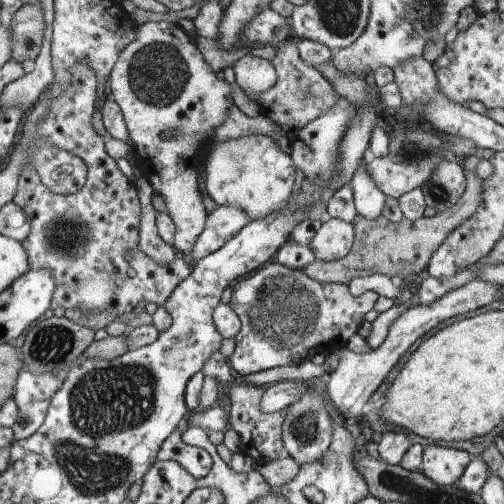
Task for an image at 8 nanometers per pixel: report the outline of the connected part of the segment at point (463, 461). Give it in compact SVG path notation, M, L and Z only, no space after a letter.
M438 445L424 446L420 472L440 486L452 486L463 476L470 453Z

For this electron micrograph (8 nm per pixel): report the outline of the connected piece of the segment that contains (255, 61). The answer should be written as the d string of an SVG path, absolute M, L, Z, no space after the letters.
M252 54L242 56L232 67L236 84L255 103L260 93L266 93L278 80L275 65L268 59Z

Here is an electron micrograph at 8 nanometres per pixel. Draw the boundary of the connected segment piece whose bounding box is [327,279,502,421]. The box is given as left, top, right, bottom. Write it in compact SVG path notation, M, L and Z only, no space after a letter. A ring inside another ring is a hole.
M482 279L473 280L466 286L445 293L439 301L432 301L432 304L428 304L428 306L410 306L400 318L392 322L388 336L375 351L368 354L358 354L344 347L340 352L343 355L340 358L340 366L332 374L329 374L330 382L327 385L328 398L336 406L337 411L348 421L360 421L363 415L362 408L367 404L370 396L376 392L394 366L398 364L402 355L420 336L430 332L432 328L436 328L439 323L442 324L442 322L454 318L454 316L474 312L478 308L484 308L492 302L500 300L501 287L500 284L492 284L492 282L486 282Z

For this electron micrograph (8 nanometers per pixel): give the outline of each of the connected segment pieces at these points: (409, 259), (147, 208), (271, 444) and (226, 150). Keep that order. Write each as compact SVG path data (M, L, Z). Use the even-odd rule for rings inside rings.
M477 153L461 162L466 171L467 188L452 208L432 217L419 218L414 222L404 218L400 222L390 222L384 218L384 215L380 215L376 220L370 220L356 214L352 222L354 242L352 242L349 254L332 262L315 260L303 270L320 283L342 283L345 285L348 285L353 278L378 273L401 283L417 278L421 274L420 272L430 264L431 257L434 256L440 245L443 245L450 234L460 224L472 217L479 206L483 204L483 180L476 176L476 166L481 159L480 153Z
M143 175L135 181L136 186L139 186L143 205L143 224L140 225L140 251L150 255L156 262L172 264L179 253L158 235L158 230L156 229L158 212L152 206L152 196L154 195L152 185Z
M237 377L232 380L232 387L229 391L231 408L228 414L229 428L234 429L240 436L240 452L249 454L253 459L260 456L272 457L270 461L281 458L284 455L284 446L282 440L283 411L266 414L260 408L260 400L266 392L267 386L254 386L244 382L244 379Z
M252 134L211 144L208 162L205 162L204 186L217 205L240 207L251 216L252 221L260 220L288 206L292 196L292 180L296 174L292 159L267 135Z

